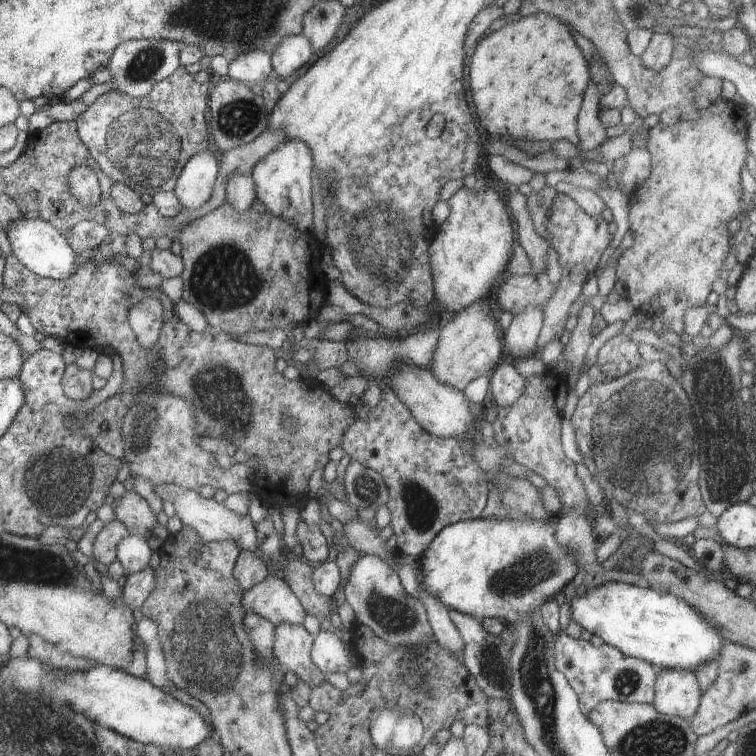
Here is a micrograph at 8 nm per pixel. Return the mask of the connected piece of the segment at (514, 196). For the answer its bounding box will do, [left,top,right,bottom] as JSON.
[508,189,548,276]

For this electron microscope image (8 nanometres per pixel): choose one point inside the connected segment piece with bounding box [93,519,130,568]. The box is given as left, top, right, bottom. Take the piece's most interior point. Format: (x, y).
(104, 548)

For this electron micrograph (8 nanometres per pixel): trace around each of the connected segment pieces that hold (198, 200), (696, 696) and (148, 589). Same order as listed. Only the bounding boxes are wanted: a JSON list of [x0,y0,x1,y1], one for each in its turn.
[[173,150,218,210],[652,669,701,720],[121,565,156,610]]

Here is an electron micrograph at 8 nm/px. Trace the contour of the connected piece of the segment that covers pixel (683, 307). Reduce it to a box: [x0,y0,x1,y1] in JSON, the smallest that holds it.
[616,98,750,339]

